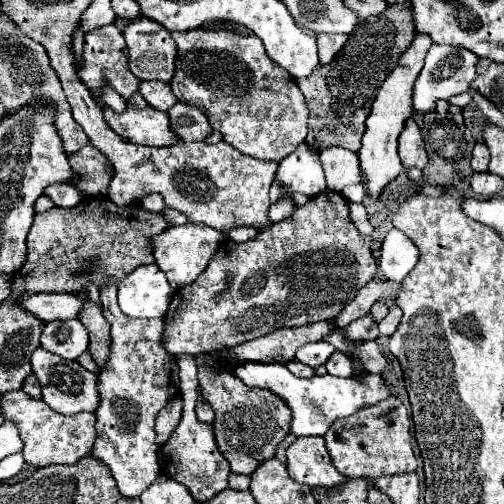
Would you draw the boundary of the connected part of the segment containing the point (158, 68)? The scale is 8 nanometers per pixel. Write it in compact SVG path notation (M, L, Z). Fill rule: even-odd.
M140 18L124 30L130 52L130 70L142 80L168 82L174 74L176 44L170 32L150 18Z

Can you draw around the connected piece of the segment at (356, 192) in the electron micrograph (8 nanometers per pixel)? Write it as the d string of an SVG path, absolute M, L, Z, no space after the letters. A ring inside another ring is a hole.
M356 184L356 186L346 186L346 188L342 190L342 196L344 196L348 202L362 202L366 194L364 194L362 186Z

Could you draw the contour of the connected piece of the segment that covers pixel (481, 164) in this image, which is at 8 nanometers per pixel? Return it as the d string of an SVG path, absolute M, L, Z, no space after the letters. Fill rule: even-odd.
M478 142L472 152L472 168L474 172L488 172L488 164L490 164L490 150L484 142Z

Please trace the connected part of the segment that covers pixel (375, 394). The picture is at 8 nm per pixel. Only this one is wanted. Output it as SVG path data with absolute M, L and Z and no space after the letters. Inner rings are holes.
M246 364L238 366L234 372L246 386L266 388L286 402L286 406L292 410L290 432L294 436L324 436L336 420L348 418L360 412L362 408L376 406L378 402L394 396L392 384L382 374L366 374L360 378L338 378L332 374L298 378L282 364Z

